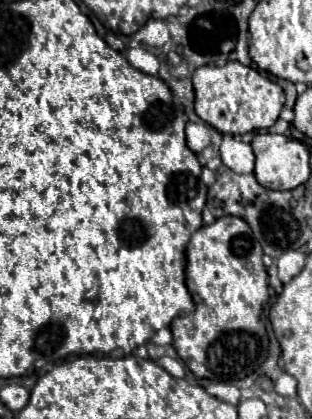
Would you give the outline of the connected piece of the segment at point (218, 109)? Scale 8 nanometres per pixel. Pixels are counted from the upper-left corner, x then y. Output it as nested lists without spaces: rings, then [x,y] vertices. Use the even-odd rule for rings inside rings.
[[[228,62],[226,66],[200,66],[196,68],[192,82],[196,90],[196,114],[220,134],[246,134],[252,130],[266,130],[274,126],[284,108],[282,88],[270,78],[258,74],[254,68],[240,62]]]

